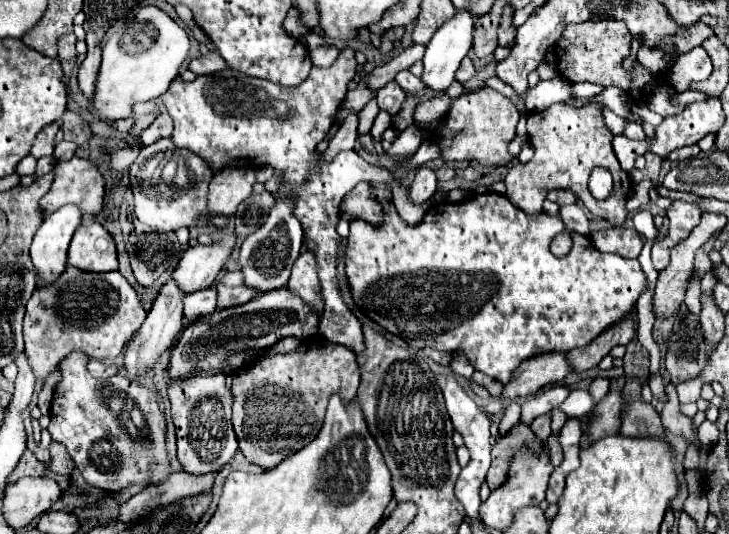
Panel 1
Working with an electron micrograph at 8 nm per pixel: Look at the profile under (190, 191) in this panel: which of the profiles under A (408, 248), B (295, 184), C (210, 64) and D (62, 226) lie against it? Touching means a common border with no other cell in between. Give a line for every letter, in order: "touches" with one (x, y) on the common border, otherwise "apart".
A: apart
B: touches (192, 153)
C: apart
D: apart

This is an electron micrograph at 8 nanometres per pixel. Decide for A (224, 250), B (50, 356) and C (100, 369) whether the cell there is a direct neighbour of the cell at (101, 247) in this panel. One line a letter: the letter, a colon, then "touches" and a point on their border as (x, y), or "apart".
A: apart
B: touches (90, 271)
C: apart

